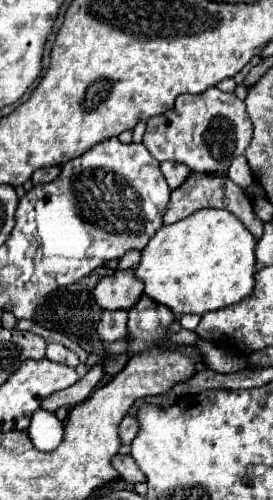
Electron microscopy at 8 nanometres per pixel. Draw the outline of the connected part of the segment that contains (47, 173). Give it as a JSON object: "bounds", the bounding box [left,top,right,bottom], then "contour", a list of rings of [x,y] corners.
{"bounds":[33,166,61,184],"contour":[[[49,166],[49,168],[43,168],[39,172],[33,174],[33,184],[49,184],[53,182],[57,176],[61,174],[61,166]]]}

